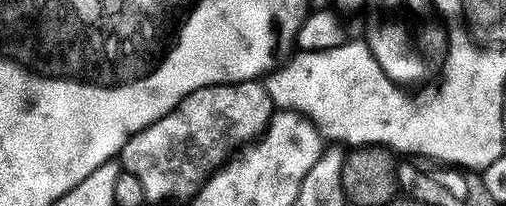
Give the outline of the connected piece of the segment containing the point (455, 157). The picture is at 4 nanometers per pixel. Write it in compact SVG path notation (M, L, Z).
M354 41L336 49L299 50L290 58L294 57L283 67L282 64L275 66L265 76L266 92L272 97L275 108L297 111L309 119L323 140L349 145L381 145L395 153L407 151L410 157L427 155L430 159L455 163L458 167L478 169L483 166L484 121L479 115L452 117L450 111L436 109L430 101L417 107L402 92L405 90L388 78L374 58L358 59L358 47Z

